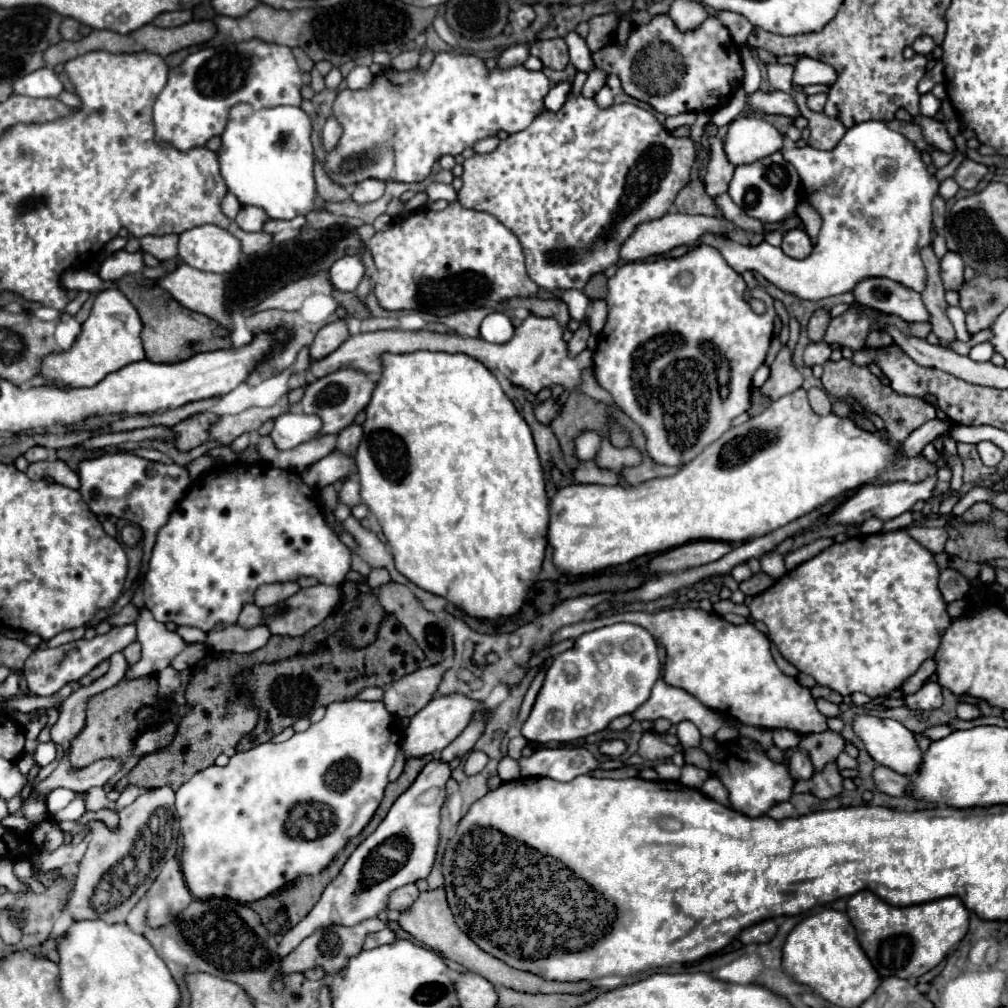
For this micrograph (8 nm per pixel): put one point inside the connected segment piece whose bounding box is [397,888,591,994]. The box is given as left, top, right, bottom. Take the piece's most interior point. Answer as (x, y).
(429, 920)

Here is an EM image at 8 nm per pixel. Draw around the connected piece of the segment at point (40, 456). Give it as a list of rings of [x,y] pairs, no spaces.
[[[35,446],[35,448],[29,448],[29,450],[25,452],[27,462],[39,462],[39,460],[47,460],[49,456],[51,456],[51,452],[49,452],[47,448],[43,448],[43,446]]]

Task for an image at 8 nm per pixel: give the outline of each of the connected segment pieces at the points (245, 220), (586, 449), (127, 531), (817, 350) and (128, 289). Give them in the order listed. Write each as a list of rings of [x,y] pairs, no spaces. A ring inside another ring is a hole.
[[[243,206],[235,218],[235,222],[245,230],[245,232],[261,232],[263,224],[271,220],[263,208],[247,208]]]
[[[581,430],[573,440],[573,448],[575,448],[575,458],[579,462],[595,460],[601,448],[601,436],[595,430]]]
[[[125,524],[121,528],[121,540],[127,544],[127,546],[135,546],[137,540],[143,536],[141,528],[139,526],[131,526],[131,524]]]
[[[817,342],[817,344],[809,344],[805,348],[805,354],[803,354],[803,360],[807,366],[813,366],[813,364],[825,364],[831,356],[831,346],[827,342]]]
[[[119,284],[123,288],[127,298],[133,302],[133,306],[137,308],[141,322],[143,322],[143,330],[141,330],[141,340],[143,340],[143,350],[145,350],[145,358],[151,362],[179,362],[179,360],[187,360],[191,354],[195,352],[211,352],[211,350],[227,350],[231,348],[231,340],[229,340],[229,332],[217,324],[215,320],[199,314],[199,312],[191,312],[187,308],[183,308],[169,292],[165,292],[161,286],[129,286]]]

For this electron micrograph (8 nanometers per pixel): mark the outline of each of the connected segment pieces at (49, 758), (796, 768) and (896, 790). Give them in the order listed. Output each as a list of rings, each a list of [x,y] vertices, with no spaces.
[[[49,740],[49,742],[39,742],[33,758],[35,758],[35,762],[37,762],[39,766],[51,764],[51,762],[57,758],[57,744],[55,744],[53,740]]]
[[[799,746],[793,748],[793,756],[789,760],[789,768],[791,768],[791,776],[795,780],[807,780],[813,774],[813,762],[811,762],[809,754],[803,752]]]
[[[877,766],[873,770],[873,780],[875,780],[875,786],[889,796],[903,796],[905,786],[909,782],[903,774],[897,774],[887,766]]]

